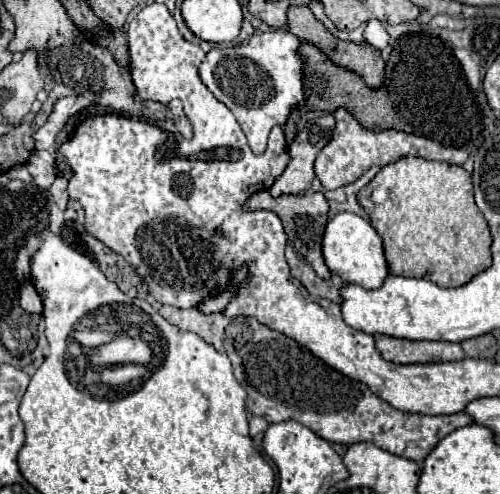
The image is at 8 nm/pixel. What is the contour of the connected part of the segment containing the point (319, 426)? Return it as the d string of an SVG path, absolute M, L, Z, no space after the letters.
M161 306L159 314L181 330L195 332L197 336L205 338L223 338L225 354L233 364L235 378L247 392L247 410L251 410L253 416L263 416L271 424L297 420L327 442L347 446L357 442L373 442L391 454L421 464L441 438L461 426L469 426L475 422L467 412L451 416L401 412L375 396L367 384L351 380L341 372L329 368L327 364L317 360L307 348L259 324L255 318L235 320L227 316L203 316L197 308L181 310L175 306Z

